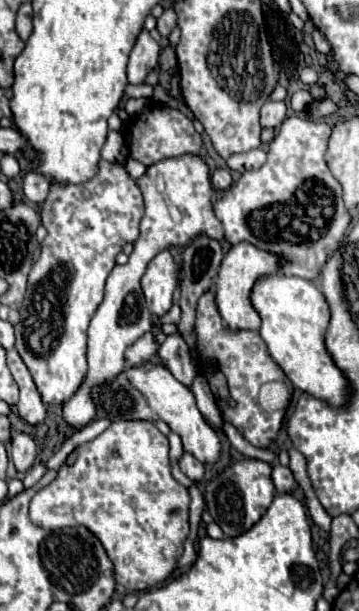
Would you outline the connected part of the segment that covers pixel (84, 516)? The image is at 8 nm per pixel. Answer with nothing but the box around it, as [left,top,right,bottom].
[30,421,190,593]

